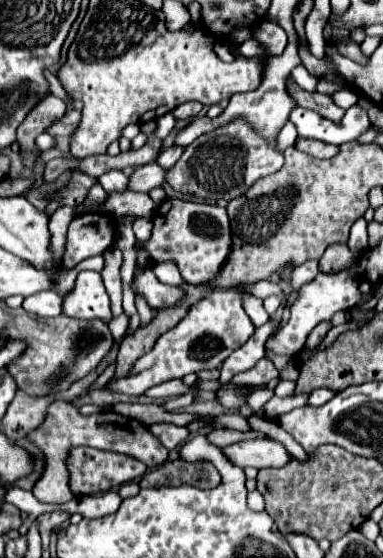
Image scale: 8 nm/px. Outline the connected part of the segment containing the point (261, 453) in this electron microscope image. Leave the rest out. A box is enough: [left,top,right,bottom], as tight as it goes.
[223,439,291,467]

